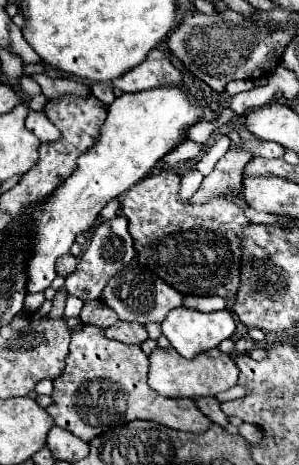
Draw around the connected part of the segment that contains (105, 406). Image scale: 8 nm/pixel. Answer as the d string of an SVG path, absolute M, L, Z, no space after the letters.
M83 325L73 337L65 371L53 381L53 403L47 413L55 425L69 429L83 441L91 441L105 429L135 419L149 419L175 431L201 433L209 427L209 419L197 409L193 399L167 399L147 385L149 359L139 345L123 345L107 339L95 325Z

